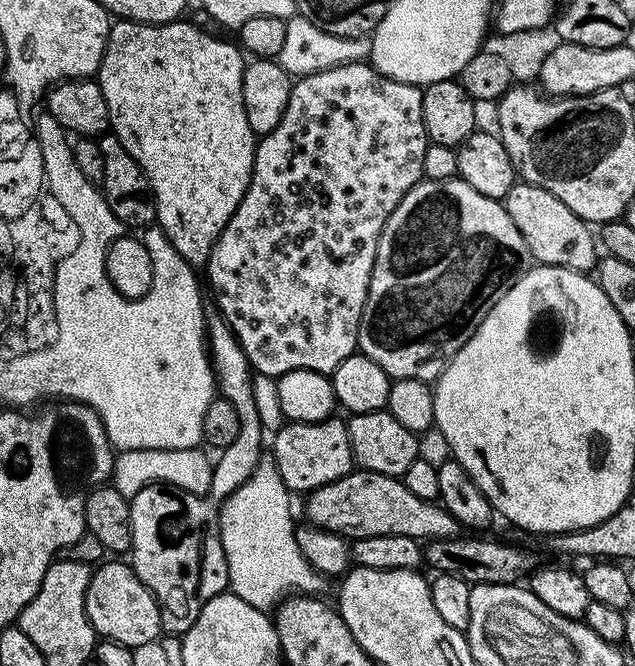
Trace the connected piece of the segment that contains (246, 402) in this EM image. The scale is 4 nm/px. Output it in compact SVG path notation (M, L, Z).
M205 307L204 331L219 395L228 400L230 406L234 406L234 411L238 414L238 438L234 438L234 442L230 442L230 446L222 449L219 453L220 461L218 459L215 461L212 470L211 495L216 495L217 501L223 502L228 499L231 492L238 490L238 486L242 486L242 482L246 482L246 478L250 478L250 474L254 474L254 470L260 465L266 452L266 430L258 418L258 406L252 397L252 381L254 379L252 367L249 366L238 338L232 333L231 326L225 322L224 315L220 313L219 308Z

